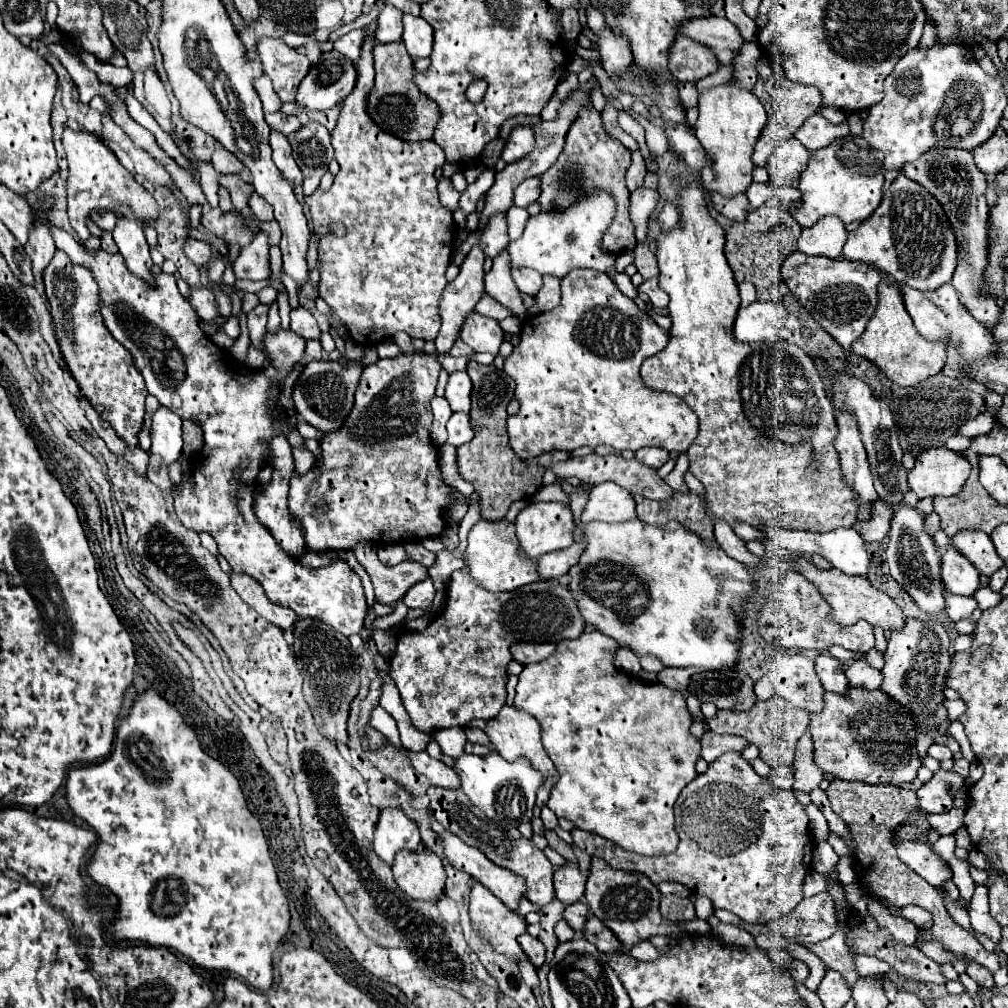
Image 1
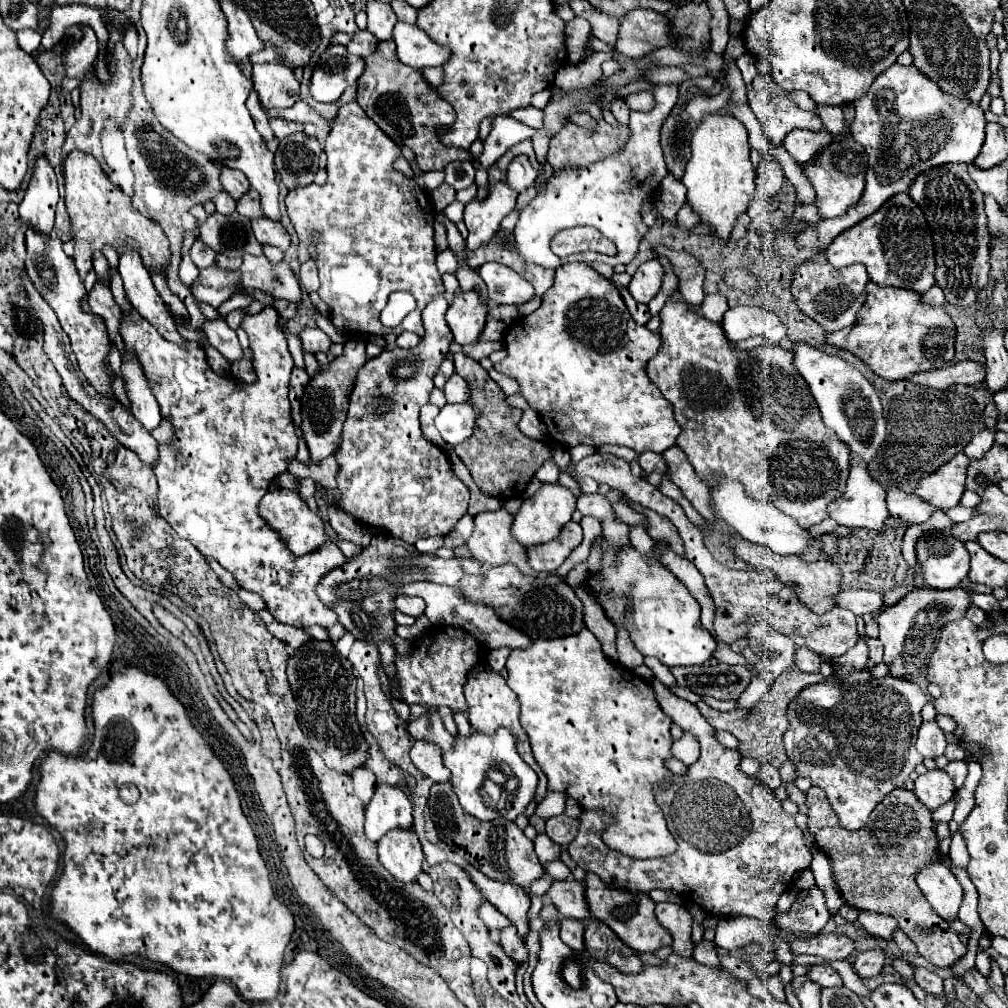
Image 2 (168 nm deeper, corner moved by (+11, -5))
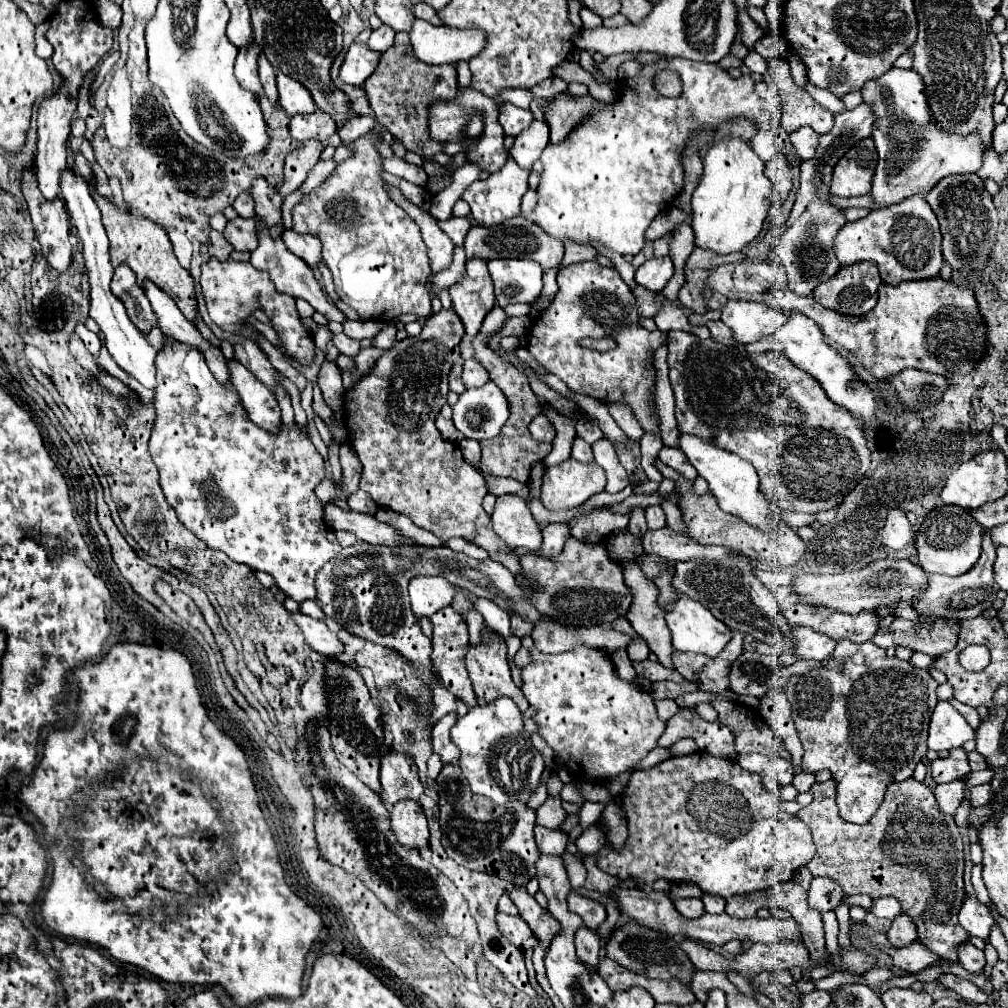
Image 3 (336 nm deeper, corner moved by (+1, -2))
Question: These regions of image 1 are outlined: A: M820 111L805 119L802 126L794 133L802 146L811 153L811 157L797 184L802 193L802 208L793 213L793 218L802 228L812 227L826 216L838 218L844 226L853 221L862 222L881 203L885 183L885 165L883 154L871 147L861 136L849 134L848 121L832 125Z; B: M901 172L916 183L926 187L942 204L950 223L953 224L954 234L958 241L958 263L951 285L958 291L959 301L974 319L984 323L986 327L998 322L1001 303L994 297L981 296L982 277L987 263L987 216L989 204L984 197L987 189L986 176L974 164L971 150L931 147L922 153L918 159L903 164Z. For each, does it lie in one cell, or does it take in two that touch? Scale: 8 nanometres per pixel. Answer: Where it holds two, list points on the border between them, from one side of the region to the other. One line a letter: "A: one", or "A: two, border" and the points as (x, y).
A: two, border (848, 134), (836, 138), (811, 153)
B: one

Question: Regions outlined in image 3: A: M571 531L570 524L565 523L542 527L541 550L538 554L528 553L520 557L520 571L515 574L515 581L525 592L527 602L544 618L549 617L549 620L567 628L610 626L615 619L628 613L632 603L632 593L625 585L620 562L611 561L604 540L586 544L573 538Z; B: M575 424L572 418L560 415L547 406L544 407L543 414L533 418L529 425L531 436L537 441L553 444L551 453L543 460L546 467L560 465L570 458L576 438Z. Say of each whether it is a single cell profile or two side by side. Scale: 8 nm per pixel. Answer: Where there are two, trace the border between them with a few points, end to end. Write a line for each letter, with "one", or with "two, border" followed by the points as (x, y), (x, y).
A: two, border (570, 535), (557, 556), (546, 557), (539, 553)
B: two, border (543, 414), (556, 431), (552, 441)

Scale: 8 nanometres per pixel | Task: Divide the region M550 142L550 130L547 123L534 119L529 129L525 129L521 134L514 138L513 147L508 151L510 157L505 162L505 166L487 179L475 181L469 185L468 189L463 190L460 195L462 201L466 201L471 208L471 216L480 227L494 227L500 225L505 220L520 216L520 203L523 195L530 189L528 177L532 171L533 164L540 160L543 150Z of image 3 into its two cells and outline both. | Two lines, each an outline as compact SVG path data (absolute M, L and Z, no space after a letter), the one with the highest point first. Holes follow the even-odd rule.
M534 119L529 129L514 138L513 147L508 152L517 165L531 172L533 164L540 160L549 142L550 130L547 123Z
M510 156L505 162L505 166L495 173L492 173L487 179L475 181L469 185L468 189L463 190L460 195L462 201L466 201L471 208L471 216L474 221L479 223L480 227L494 227L500 225L505 220L520 216L520 203L523 195L530 189L528 177L530 171L523 169L515 163Z

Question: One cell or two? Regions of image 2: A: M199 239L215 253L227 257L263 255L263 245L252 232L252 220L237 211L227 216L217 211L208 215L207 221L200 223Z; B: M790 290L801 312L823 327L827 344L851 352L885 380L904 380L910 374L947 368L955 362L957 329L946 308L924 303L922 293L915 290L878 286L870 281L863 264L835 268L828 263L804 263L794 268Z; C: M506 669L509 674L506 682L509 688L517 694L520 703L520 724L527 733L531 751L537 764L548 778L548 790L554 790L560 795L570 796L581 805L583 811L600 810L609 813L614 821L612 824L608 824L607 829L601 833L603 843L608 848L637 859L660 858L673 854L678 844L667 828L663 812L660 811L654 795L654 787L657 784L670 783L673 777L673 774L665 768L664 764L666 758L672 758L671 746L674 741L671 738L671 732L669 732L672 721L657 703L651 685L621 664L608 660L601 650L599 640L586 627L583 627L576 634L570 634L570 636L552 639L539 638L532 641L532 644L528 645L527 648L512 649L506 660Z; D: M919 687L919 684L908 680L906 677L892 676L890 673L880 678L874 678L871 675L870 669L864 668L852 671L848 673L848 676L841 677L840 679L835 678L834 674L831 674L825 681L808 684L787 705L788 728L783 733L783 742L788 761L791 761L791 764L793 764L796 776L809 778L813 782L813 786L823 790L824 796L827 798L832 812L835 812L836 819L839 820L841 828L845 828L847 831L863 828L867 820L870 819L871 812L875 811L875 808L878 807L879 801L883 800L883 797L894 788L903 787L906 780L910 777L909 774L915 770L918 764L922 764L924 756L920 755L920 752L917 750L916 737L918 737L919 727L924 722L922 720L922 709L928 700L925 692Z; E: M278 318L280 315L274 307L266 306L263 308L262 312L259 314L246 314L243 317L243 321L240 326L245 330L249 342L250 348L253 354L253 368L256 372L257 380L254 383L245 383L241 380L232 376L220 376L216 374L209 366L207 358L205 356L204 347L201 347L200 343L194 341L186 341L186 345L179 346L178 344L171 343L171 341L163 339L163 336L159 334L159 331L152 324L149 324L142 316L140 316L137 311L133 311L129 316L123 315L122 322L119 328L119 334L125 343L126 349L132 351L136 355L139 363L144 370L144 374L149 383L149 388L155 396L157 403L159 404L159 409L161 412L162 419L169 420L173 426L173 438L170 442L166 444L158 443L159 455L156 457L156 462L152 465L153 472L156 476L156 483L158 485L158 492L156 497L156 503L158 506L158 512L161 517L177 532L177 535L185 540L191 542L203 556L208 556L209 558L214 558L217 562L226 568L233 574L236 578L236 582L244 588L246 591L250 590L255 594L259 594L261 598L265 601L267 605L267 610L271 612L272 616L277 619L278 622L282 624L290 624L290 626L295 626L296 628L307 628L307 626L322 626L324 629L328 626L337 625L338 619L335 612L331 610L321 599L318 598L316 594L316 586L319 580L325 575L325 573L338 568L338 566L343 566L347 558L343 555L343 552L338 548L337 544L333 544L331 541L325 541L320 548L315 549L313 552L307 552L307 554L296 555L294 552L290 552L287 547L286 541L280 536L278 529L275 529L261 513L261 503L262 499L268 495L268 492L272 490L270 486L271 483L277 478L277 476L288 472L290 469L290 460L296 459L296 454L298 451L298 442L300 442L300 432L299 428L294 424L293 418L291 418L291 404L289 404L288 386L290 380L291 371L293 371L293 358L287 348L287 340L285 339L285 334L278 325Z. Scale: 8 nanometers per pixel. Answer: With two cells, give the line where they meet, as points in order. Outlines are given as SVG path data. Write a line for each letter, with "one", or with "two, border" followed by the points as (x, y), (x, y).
A: one
B: two, border (870, 281), (865, 285), (865, 298), (856, 312), (854, 322), (848, 327), (826, 333)
C: one
D: one
E: one

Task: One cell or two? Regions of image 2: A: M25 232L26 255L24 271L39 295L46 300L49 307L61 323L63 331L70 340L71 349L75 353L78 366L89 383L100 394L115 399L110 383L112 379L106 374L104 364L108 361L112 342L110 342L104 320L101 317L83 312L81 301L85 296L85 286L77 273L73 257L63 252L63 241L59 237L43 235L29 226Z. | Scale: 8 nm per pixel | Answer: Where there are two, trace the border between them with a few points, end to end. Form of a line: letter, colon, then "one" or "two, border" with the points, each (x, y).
A: one

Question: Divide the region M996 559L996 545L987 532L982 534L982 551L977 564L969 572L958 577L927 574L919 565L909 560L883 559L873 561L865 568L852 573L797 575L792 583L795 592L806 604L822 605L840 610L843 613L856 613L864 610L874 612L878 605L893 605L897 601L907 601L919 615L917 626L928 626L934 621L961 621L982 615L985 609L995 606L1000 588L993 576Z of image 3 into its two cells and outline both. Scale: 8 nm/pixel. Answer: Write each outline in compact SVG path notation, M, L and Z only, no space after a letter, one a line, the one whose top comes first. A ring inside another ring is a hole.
M987 532L982 534L982 551L977 564L973 565L969 572L958 577L947 575L928 574L926 587L920 591L920 596L913 600L912 607L919 615L917 626L928 626L934 621L944 619L947 621L961 621L963 619L973 619L977 615L982 615L985 609L995 606L998 599L997 593L1000 588L993 576L993 565L996 559L996 545Z
M883 559L873 561L865 568L852 573L801 573L792 583L792 592L802 601L806 601L806 604L822 605L856 615L864 610L874 612L878 605L893 605L900 600L912 604L913 600L920 596L920 591L926 587L927 582L928 574L919 565L914 565L909 560Z

